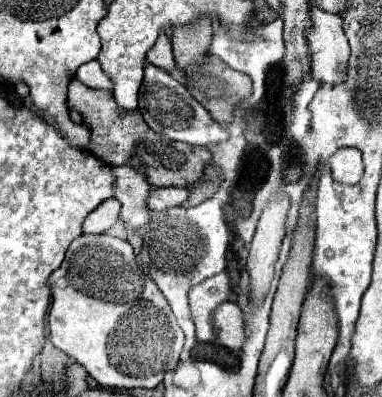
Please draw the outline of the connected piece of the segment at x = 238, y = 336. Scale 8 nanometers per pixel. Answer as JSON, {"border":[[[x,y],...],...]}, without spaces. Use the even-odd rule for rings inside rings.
{"border":[[[227,301],[219,311],[215,311],[215,327],[219,331],[219,343],[229,349],[241,349],[247,335],[245,335],[245,321],[243,311],[237,303]]]}

